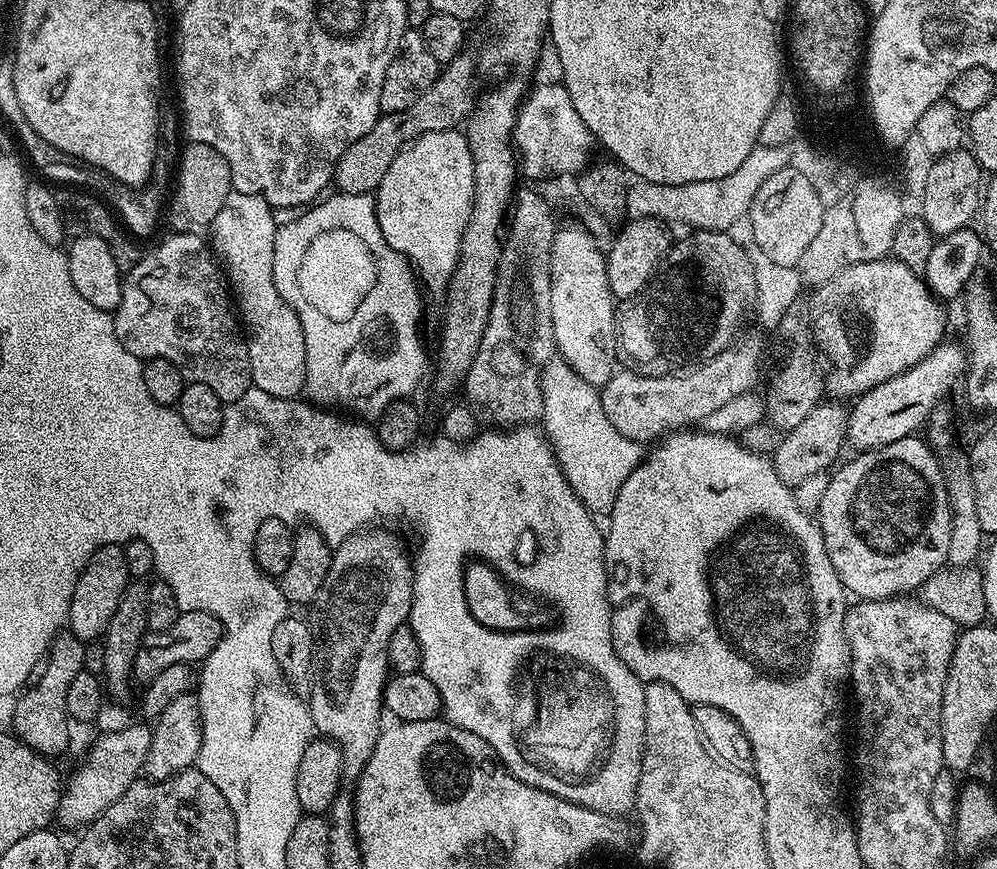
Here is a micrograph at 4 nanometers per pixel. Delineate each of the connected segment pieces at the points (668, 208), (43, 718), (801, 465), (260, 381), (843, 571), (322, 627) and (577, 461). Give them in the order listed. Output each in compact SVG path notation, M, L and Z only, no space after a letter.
M757 143L755 148L746 154L746 162L738 166L732 174L726 174L722 178L714 178L704 182L686 182L685 184L659 184L649 180L637 179L628 189L627 215L632 218L653 218L661 222L673 220L676 224L689 224L689 229L703 230L706 232L728 232L731 224L736 224L745 219L748 207L752 205L754 194L758 194L758 186L770 178L770 174L778 174L778 170L789 167L789 158L785 146L768 146Z
M64 630L55 636L48 647L46 674L42 674L42 678L38 678L38 682L19 697L21 700L12 712L11 731L23 744L49 758L56 758L59 752L68 748L70 717L66 710L66 694L74 674L84 671L84 646L85 641L73 636L71 631Z
M827 402L817 404L814 410L810 410L810 414L806 414L806 418L802 418L802 422L798 422L798 426L784 432L782 444L771 453L770 459L776 467L776 473L789 486L802 483L812 474L827 473L837 463L836 455L839 454L840 447L845 447L846 444L848 408L840 405L843 404L840 402L832 403L836 404L827 404Z
M233 190L226 198L226 202L222 202L218 218L214 218L211 222L210 248L226 269L226 280L230 285L243 331L246 333L253 385L258 390L266 390L266 394L274 394L274 398L291 400L299 397L303 388L305 391L310 380L310 340L302 330L298 314L285 302L282 294L278 294L278 286L274 282L274 238L278 220L272 216L275 216L273 209L269 208L263 198Z
M913 434L898 442L890 442L890 446L861 451L853 460L844 465L841 463L831 473L825 493L819 500L818 523L830 562L834 562L845 589L861 601L890 600L915 593L938 569L945 567L952 529L946 476L936 461L933 445L923 444L920 438Z
M361 530L353 532L352 535L342 541L341 544L335 545L332 554L332 565L326 574L326 582L322 582L320 592L310 605L310 627L312 630L312 639L314 641L314 651L312 654L312 675L310 677L310 693L312 692L312 700L307 701L308 709L312 711L312 727L325 740L333 740L333 742L342 750L342 758L344 759L344 780L355 782L360 779L362 770L366 766L366 762L370 758L370 754L374 754L374 746L378 742L382 731L382 723L380 724L380 712L385 711L384 707L384 686L390 679L390 669L388 666L388 643L394 634L394 630L405 627L408 624L408 615L412 609L412 566L409 557L404 557L404 548L400 545L400 540L392 532L368 532L369 530Z
M553 358L541 368L540 385L544 407L542 431L552 445L564 477L589 512L611 513L622 482L645 459L641 441L626 438L626 434L619 432L602 410L599 391L587 384L563 358Z

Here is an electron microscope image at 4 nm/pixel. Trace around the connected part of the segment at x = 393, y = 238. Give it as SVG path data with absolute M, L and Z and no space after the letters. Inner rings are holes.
M451 128L422 134L407 148L403 148L394 158L394 162L390 162L386 178L382 178L376 188L376 217L382 230L382 238L386 238L391 248L410 261L419 283L427 291L429 288L432 292L447 293L448 283L460 261L462 234L470 222L475 197L476 175L468 137L463 131Z

